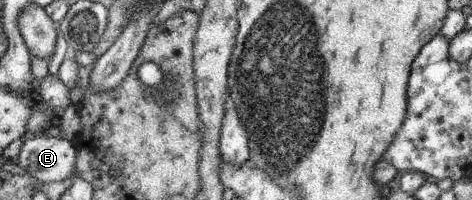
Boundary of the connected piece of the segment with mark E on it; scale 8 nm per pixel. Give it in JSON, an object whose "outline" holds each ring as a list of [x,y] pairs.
{"outline":[[[42,135],[23,136],[18,165],[39,183],[61,182],[75,170],[78,147],[74,142]]]}

